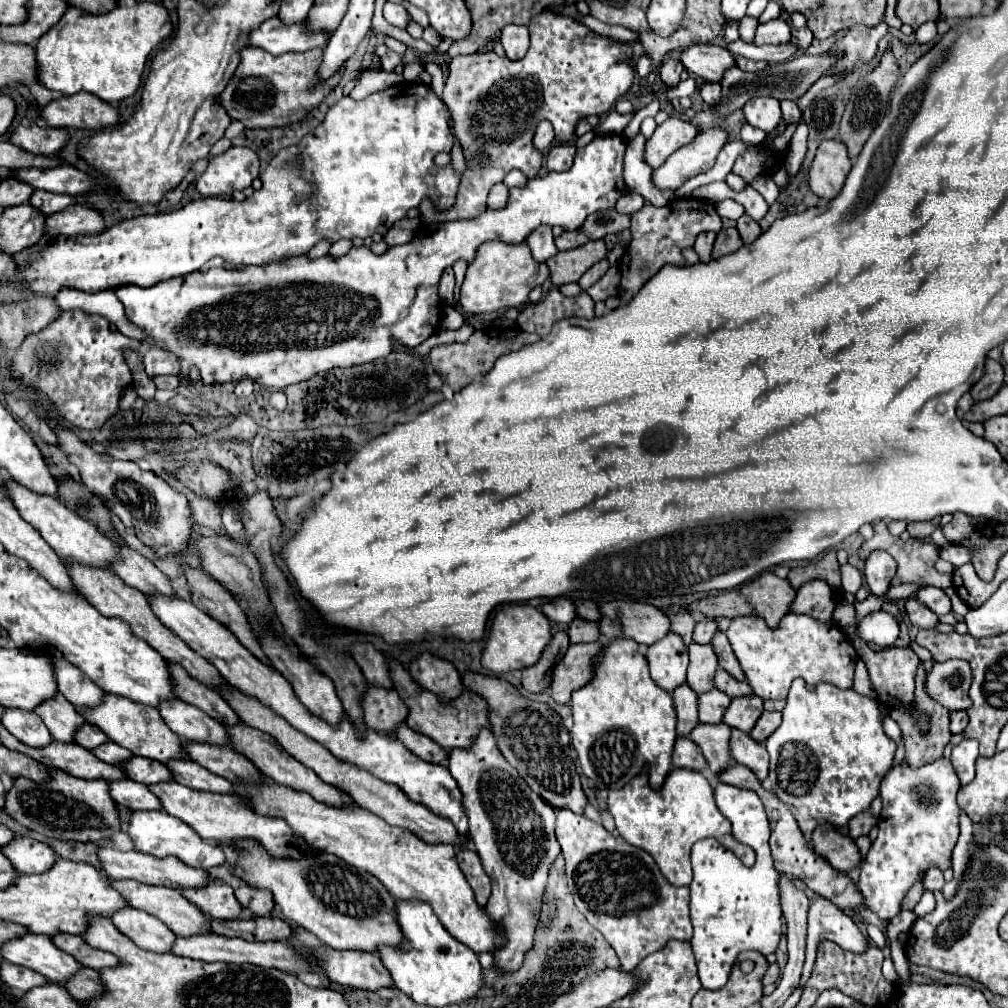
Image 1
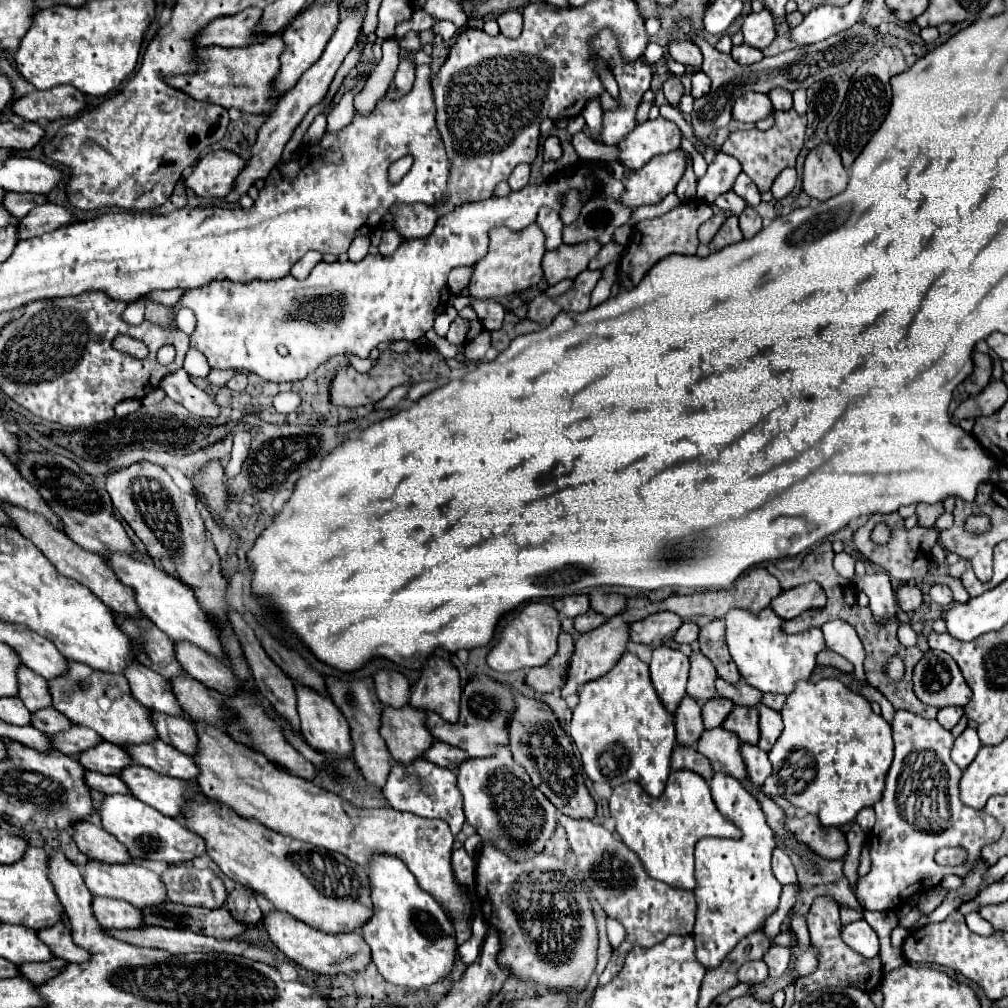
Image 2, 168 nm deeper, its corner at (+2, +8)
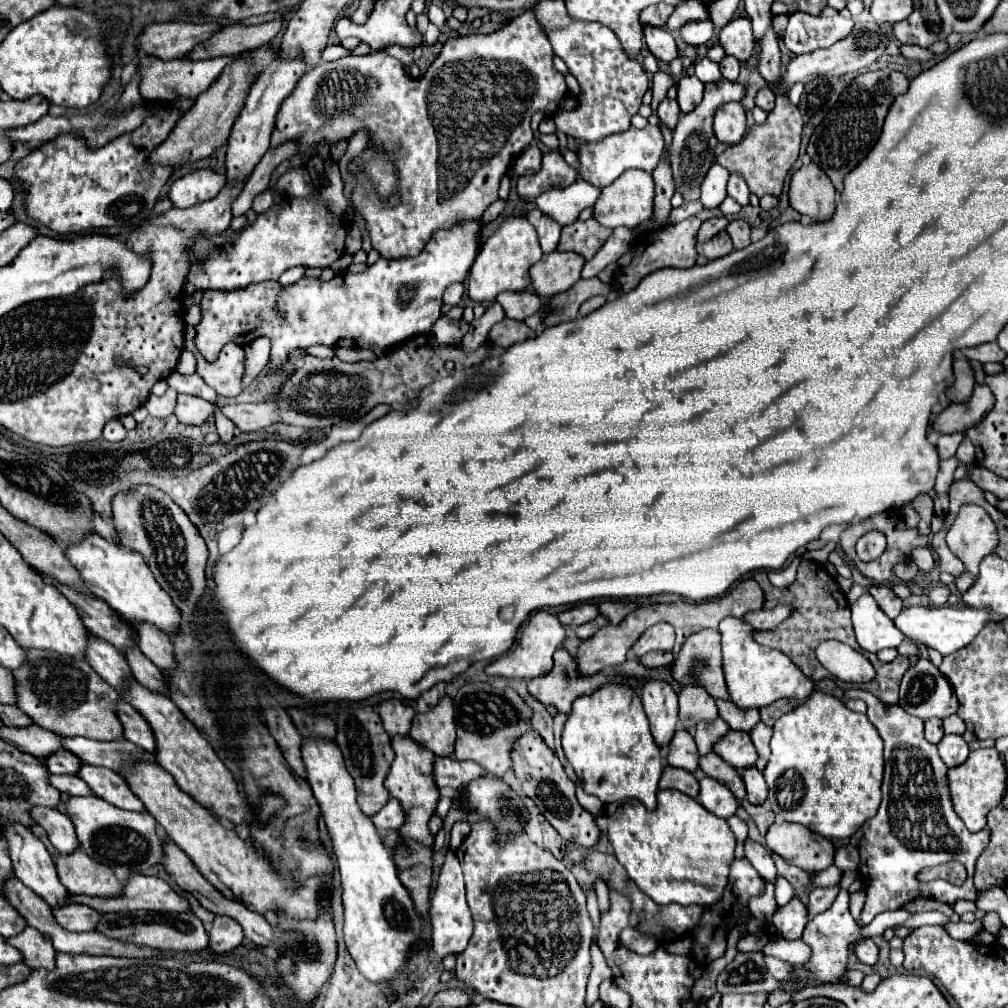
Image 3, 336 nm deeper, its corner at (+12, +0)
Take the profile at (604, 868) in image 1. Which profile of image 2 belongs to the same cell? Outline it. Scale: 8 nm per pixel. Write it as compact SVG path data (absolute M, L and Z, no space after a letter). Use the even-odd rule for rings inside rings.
M561 816L559 822L567 830L567 838L577 856L583 886L605 908L609 918L619 920L627 928L627 940L617 950L613 950L613 956L599 976L597 986L605 986L613 976L619 974L625 954L633 946L653 946L663 942L671 934L687 936L693 932L697 912L693 892L677 890L669 884L649 878L637 854L633 854L633 850L629 850L621 840L615 840L607 828L597 826L591 820L573 820L569 816Z

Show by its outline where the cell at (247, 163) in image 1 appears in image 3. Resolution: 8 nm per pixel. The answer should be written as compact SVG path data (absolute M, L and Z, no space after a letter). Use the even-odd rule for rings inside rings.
M209 168L193 170L173 182L169 190L169 198L175 206L189 208L195 206L197 202L205 202L213 198L225 186L225 182L227 182L225 174L217 174Z

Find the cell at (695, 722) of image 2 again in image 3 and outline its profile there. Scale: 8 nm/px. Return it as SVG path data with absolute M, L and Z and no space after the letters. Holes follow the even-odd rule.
M677 730L671 744L669 744L669 754L667 754L667 764L671 766L683 766L685 770L695 772L697 770L697 746L693 736L687 730Z

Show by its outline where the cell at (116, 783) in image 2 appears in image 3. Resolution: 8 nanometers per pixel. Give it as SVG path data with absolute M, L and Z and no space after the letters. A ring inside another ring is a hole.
M51 774L51 778L49 778L49 782L57 788L57 790L61 790L61 792L65 792L65 794L69 794L69 796L91 796L91 788L87 786L87 782L83 782L81 778L77 778L77 776L53 776Z

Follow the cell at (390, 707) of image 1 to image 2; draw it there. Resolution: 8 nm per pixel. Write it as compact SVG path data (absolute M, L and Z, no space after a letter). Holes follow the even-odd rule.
M409 704L403 708L383 708L381 736L385 738L389 752L399 764L413 764L425 756L429 744L435 742L427 730L427 714L415 710Z

